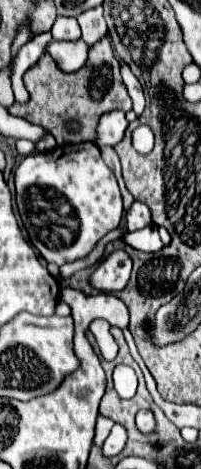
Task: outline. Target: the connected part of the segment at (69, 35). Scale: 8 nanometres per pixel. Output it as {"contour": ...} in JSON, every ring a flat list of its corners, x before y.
{"contour":[[57,17,53,27,51,27,51,35,53,35,53,41,79,39,81,31,79,31,79,25,77,25,77,19,73,19,73,17]]}

